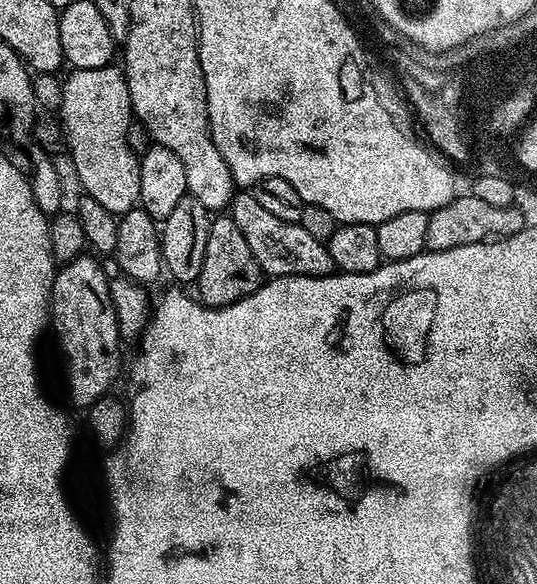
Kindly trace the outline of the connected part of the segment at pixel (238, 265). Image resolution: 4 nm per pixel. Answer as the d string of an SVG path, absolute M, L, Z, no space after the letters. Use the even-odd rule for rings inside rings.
M218 214L211 219L208 230L208 246L204 246L204 263L196 281L197 299L207 308L223 308L248 298L264 283L264 273L248 247L244 234L240 234L236 222L228 214Z

